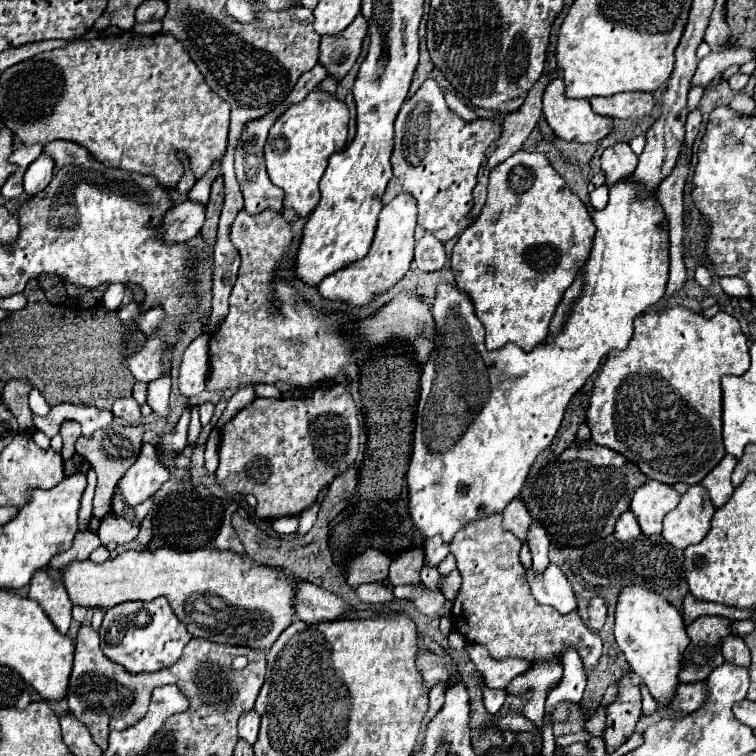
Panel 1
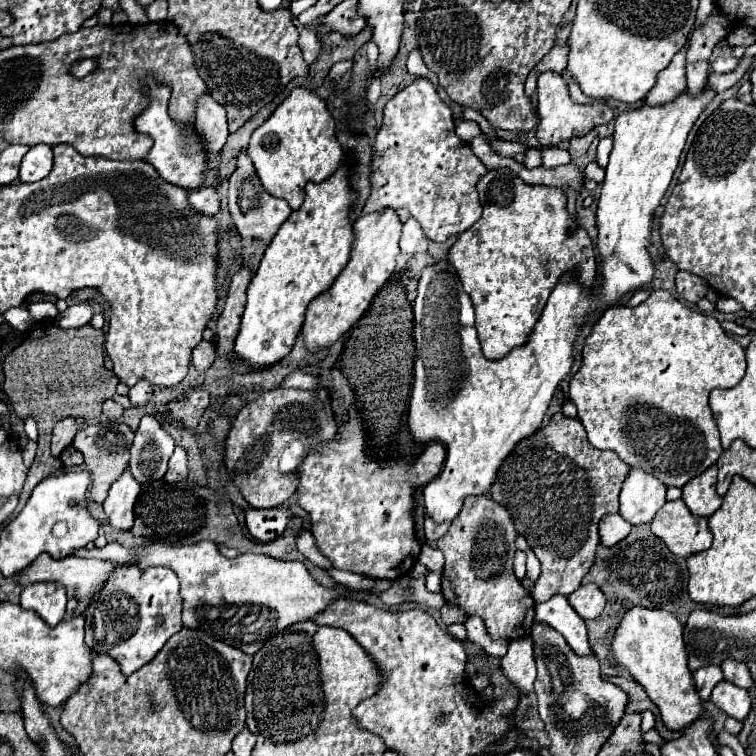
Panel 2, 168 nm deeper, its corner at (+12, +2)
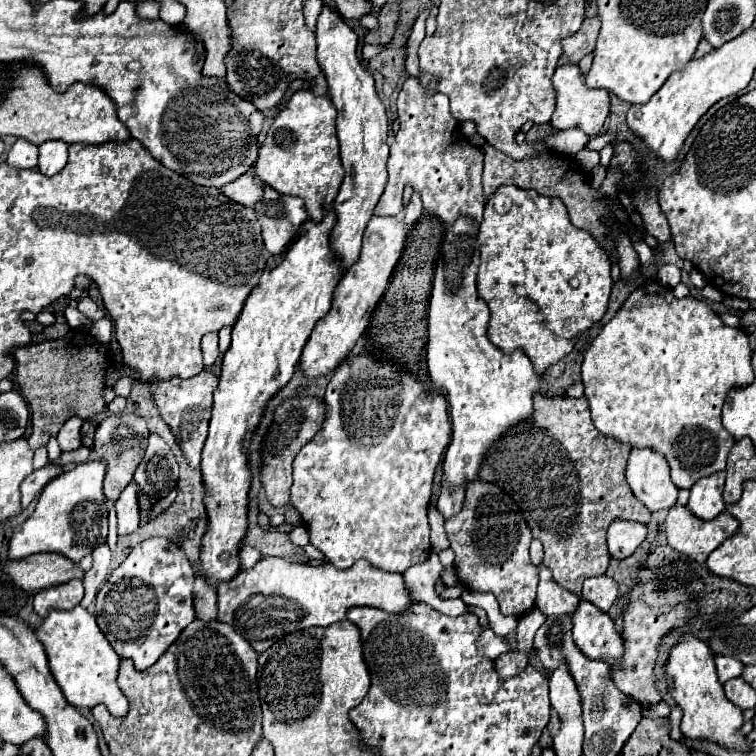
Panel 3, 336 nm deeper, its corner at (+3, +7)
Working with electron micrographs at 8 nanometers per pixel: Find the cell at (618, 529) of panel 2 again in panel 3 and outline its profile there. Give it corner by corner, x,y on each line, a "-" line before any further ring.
613,520
609,524
607,530
607,546
609,546
609,554
613,558
627,558
631,556
637,546
645,540
647,528
641,522
633,522
633,520

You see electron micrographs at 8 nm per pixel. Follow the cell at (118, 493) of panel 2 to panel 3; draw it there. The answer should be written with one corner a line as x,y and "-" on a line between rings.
129,482
125,490
121,492
119,500
115,502
115,512
119,520
119,534
131,534
139,528
139,486
135,482

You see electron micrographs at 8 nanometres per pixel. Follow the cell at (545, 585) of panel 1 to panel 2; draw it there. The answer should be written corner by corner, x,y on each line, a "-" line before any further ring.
556,595
550,601
536,605
536,619
560,631
576,655
594,655
588,643
586,621
570,607
564,595

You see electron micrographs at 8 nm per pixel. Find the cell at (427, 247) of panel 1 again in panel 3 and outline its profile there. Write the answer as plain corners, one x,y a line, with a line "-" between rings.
413,192
413,196
411,196
411,202
405,206
405,224
409,224
409,226
417,224
417,220
421,218
421,214
423,214
421,198
417,196
417,192

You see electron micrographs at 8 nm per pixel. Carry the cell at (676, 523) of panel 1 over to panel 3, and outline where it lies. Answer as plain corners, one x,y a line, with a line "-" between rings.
671,506
665,518
667,542
697,562
705,562
707,556
733,532
737,530
737,520
727,512
705,522
689,512
687,506

